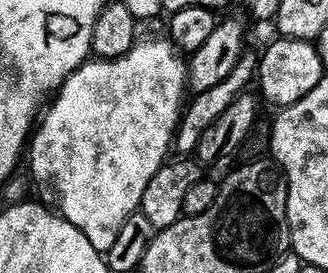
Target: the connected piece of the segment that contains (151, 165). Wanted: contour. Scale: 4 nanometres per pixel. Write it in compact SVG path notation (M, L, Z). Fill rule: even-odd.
M166 38L163 39L147 39L144 43L143 40L136 42L135 46L129 49L129 53L125 53L116 59L92 58L90 61L82 63L72 75L63 80L63 86L59 88L57 94L50 100L49 106L46 108L46 111L48 109L47 116L45 116L46 111L42 116L42 119L44 118L43 124L41 124L41 119L38 126L34 128L29 140L29 159L31 155L32 173L39 179L48 179L55 186L55 195L59 198L57 207L63 218L73 225L77 225L77 229L81 229L81 233L85 233L85 237L89 237L89 245L93 245L93 249L97 249L101 253L106 253L109 245L113 245L117 232L121 230L121 225L125 225L125 221L129 216L136 214L140 210L139 202L145 190L145 185L148 184L149 179L157 173L159 167L168 158L167 147L169 151L175 137L175 129L179 125L179 116L185 107L183 91L188 90L187 73L189 67L184 56Z

